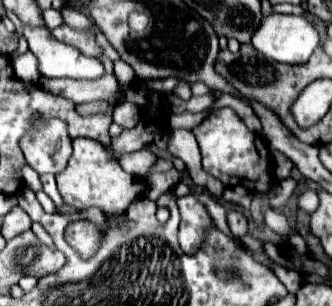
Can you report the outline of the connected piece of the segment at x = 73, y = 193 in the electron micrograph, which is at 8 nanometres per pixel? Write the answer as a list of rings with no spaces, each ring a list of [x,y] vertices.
[[[78,137],[76,141],[72,141],[72,147],[74,153],[70,157],[68,167],[64,169],[64,173],[56,175],[58,191],[62,193],[64,201],[78,211],[88,207],[98,207],[108,215],[122,215],[130,205],[130,187],[142,185],[142,179],[126,173],[98,141],[92,141],[88,137]]]

